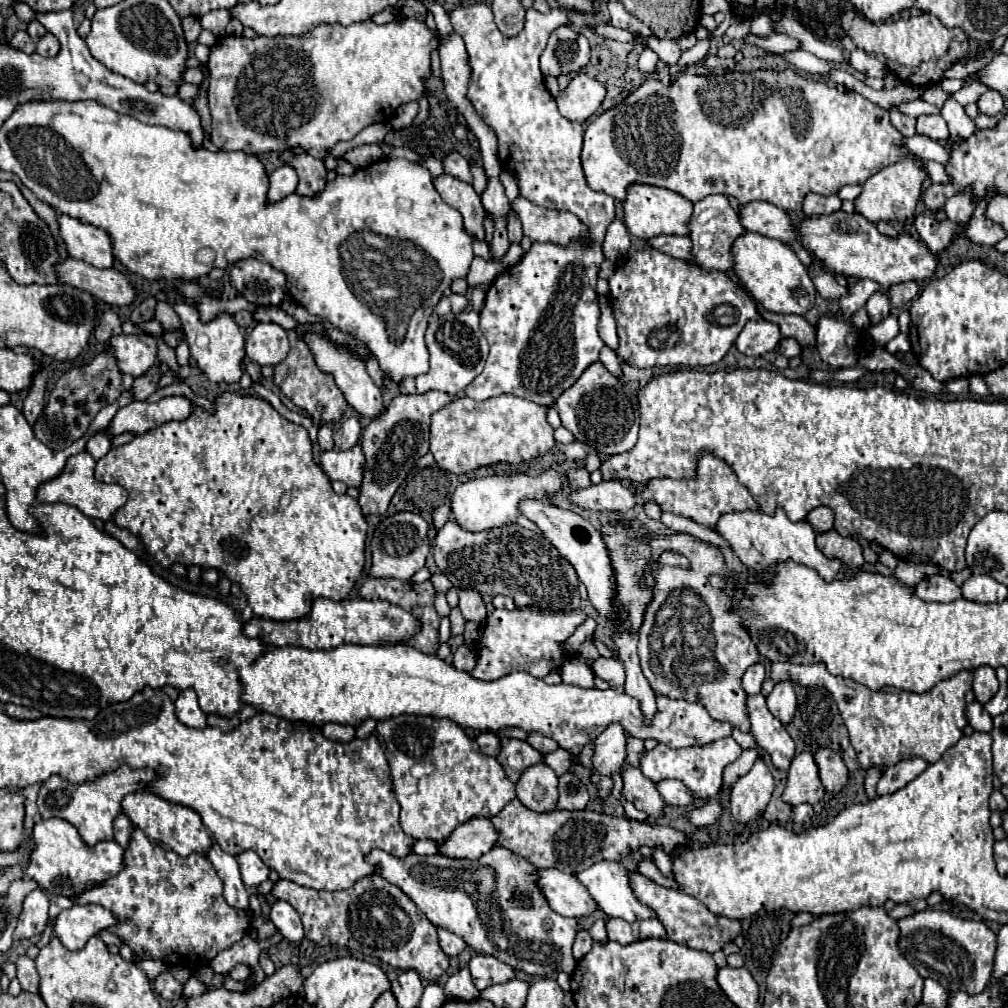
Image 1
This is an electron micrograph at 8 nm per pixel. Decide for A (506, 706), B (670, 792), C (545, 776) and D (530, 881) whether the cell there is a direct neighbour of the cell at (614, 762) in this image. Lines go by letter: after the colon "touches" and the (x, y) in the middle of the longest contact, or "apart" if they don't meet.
A: touches (610, 724)
B: apart
C: apart
D: apart

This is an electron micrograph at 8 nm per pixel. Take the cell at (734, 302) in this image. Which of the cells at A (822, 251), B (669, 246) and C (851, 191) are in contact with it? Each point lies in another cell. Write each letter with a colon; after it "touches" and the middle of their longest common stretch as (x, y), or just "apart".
A: apart
B: touches (670, 255)
C: apart

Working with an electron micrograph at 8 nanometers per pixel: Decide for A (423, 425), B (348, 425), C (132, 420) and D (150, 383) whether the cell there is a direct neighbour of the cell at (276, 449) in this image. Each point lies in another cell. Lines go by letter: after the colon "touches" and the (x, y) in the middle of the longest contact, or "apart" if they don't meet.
A: touches (360, 508)
B: apart
C: touches (168, 422)
D: apart

